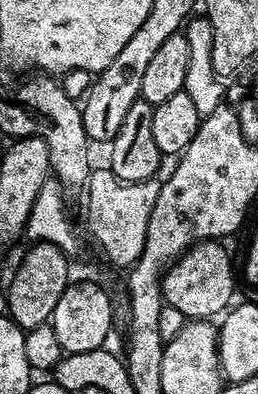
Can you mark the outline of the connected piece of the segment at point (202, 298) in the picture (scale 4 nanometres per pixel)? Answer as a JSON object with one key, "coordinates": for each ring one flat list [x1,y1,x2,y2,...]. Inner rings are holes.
{"coordinates":[[204,240,203,243,186,250,161,277,164,303,175,306,175,310,180,310,189,320,220,317,234,299,233,264,229,261,229,252,223,245,224,243,216,240]]}

